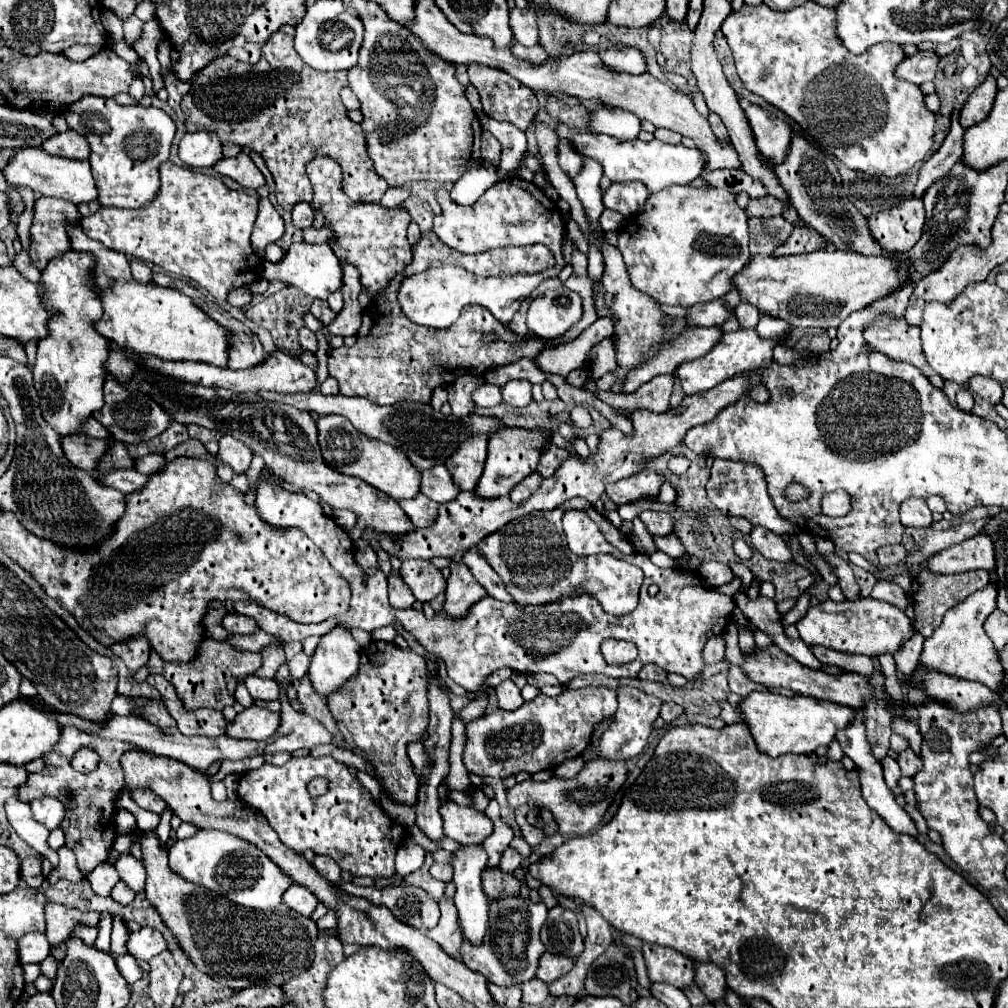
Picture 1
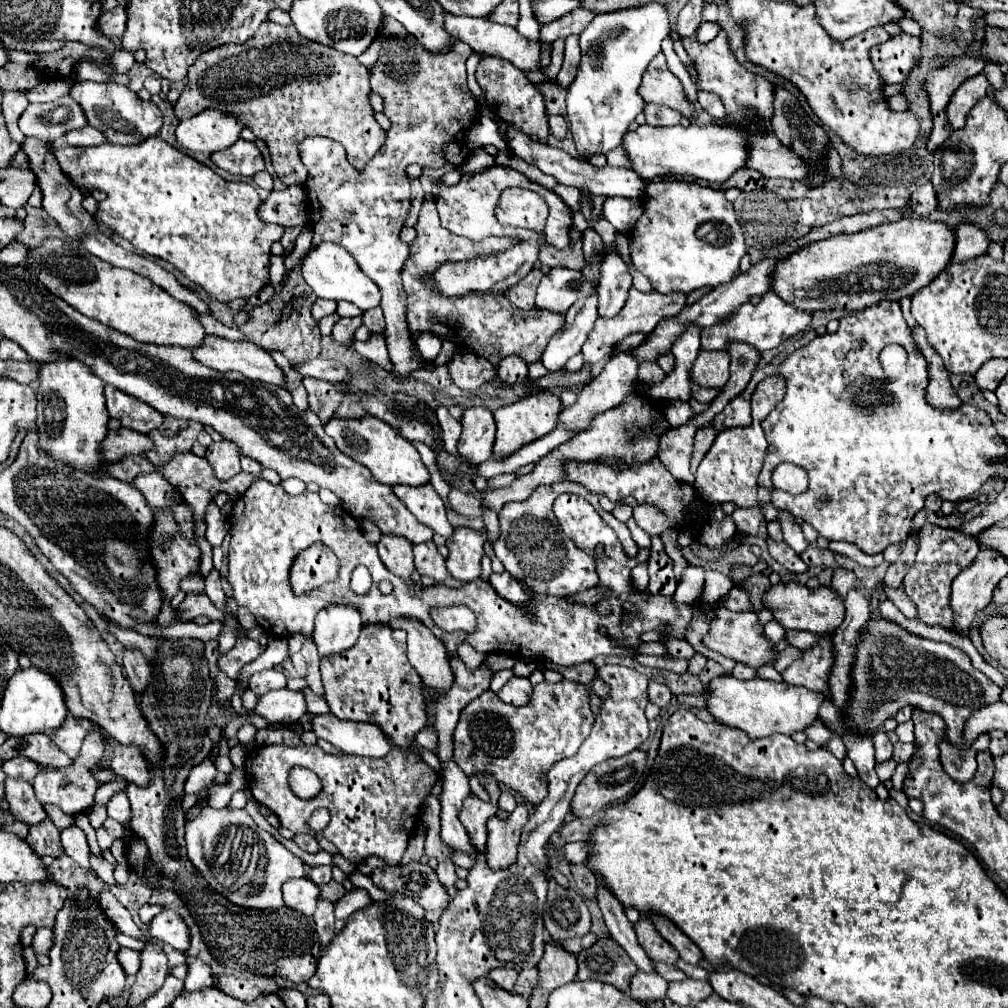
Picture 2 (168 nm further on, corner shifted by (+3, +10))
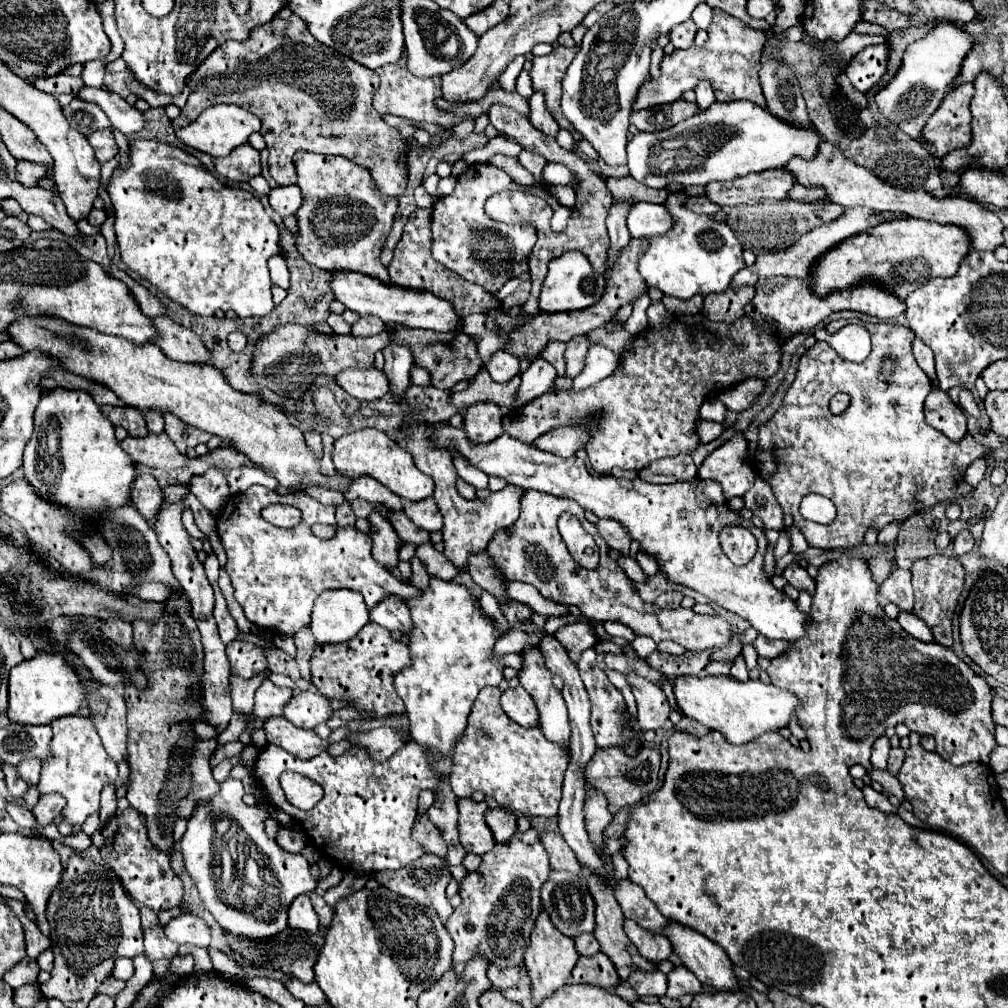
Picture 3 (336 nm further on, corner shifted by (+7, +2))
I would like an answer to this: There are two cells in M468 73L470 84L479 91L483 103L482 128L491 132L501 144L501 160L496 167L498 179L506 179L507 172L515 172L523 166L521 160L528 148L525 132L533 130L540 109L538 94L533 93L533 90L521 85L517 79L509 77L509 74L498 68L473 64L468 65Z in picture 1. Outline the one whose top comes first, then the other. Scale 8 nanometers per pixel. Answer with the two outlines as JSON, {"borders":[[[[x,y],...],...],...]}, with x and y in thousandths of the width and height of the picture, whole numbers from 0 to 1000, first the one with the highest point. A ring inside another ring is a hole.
{"borders":[[[[478,63],[464,64],[466,83],[475,90],[477,96],[479,115],[487,116],[496,121],[505,121],[518,131],[529,129],[535,111],[534,93],[523,85],[517,84],[513,78],[505,76],[500,69],[478,65]]],[[[479,115],[478,127],[484,129],[497,143],[497,156],[493,167],[494,178],[502,178],[503,171],[511,171],[518,166],[519,155],[524,143],[521,131],[505,121],[496,121],[487,116]]]]}

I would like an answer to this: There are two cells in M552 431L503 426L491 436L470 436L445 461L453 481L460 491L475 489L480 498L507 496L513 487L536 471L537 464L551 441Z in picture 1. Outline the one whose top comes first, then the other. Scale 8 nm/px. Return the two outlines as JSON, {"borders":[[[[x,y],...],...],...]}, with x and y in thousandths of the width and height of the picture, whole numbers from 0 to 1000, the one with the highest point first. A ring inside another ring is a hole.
{"borders":[[[[499,423],[484,436],[484,451],[479,471],[470,484],[476,494],[503,492],[509,483],[532,467],[533,460],[547,438],[548,428]]],[[[481,431],[466,433],[441,457],[440,461],[456,487],[469,486],[477,475],[484,451],[485,434]]]]}

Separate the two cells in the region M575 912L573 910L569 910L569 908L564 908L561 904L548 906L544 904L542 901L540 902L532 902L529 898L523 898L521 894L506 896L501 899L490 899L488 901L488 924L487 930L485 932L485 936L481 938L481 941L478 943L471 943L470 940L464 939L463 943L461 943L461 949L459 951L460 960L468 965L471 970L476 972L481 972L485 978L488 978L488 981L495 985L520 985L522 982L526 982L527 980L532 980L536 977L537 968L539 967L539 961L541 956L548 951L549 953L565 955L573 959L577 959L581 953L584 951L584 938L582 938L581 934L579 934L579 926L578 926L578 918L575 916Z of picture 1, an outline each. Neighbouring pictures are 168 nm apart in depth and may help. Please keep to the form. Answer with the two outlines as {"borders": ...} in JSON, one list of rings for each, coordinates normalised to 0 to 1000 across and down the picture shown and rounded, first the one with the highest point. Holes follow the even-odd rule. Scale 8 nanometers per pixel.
{"borders":[[[[517,887],[484,894],[484,917],[481,929],[474,936],[460,932],[455,943],[456,952],[467,962],[477,964],[491,977],[516,977],[532,969],[537,948],[542,944],[536,924],[543,913],[545,899],[528,895]]],[[[557,897],[545,899],[543,913],[536,924],[542,943],[572,951],[579,943],[579,931],[574,927],[573,911],[568,903]]]]}

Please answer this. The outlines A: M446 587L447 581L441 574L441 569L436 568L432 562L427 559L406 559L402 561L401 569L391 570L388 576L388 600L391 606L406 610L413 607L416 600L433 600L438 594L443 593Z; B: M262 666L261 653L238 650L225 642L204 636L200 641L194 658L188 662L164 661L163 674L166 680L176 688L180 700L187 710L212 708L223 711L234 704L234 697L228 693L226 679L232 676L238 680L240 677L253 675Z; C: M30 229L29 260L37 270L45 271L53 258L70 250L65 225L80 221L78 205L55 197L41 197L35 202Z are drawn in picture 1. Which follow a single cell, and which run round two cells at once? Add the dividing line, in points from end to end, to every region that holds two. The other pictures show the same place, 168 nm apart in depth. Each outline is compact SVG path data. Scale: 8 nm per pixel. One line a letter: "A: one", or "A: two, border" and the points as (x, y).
A: two, border (399, 570), (398, 572), (402, 580), (416, 599)
B: one
C: one

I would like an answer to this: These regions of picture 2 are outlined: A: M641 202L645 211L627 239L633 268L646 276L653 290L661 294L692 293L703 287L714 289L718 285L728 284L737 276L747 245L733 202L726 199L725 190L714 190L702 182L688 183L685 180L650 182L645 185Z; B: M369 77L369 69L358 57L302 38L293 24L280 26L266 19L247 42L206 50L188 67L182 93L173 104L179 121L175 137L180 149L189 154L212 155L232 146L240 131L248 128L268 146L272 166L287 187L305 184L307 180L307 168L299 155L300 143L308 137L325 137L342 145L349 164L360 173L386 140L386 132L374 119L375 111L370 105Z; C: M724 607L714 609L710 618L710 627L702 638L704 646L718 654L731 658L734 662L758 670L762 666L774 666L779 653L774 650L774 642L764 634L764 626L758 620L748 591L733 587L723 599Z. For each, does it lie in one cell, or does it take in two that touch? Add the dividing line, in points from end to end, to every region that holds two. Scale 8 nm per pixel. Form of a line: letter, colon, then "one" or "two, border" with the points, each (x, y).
A: one
B: two, border (179, 121), (200, 111), (212, 108), (232, 114), (243, 127)
C: two, border (724, 607), (733, 611), (752, 611)

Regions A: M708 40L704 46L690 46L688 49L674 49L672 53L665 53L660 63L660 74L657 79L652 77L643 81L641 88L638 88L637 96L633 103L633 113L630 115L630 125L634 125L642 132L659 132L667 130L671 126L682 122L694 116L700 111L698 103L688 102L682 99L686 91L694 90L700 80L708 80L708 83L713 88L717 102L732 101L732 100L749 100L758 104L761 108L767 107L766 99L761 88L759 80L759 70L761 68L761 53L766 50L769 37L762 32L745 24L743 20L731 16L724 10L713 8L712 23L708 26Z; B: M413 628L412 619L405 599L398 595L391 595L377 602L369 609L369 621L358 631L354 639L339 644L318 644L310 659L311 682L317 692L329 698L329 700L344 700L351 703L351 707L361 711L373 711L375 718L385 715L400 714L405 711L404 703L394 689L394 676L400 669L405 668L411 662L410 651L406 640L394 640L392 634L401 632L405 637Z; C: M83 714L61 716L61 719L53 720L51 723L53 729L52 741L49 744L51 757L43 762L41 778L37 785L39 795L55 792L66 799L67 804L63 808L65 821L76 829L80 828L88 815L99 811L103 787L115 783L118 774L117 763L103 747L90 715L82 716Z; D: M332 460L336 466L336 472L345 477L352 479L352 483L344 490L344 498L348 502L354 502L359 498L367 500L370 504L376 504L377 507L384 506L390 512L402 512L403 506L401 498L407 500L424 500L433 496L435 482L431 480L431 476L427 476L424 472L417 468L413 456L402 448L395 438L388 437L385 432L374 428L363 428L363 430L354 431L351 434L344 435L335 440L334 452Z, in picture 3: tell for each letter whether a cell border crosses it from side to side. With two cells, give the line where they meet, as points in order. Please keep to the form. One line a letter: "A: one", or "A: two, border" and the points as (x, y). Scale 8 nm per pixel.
A: two, border (680, 98), (673, 102), (647, 106), (633, 113)
B: two, border (369, 621), (371, 620), (382, 625), (391, 634)
C: one
D: two, border (352, 479), (363, 474), (369, 475), (400, 498)

